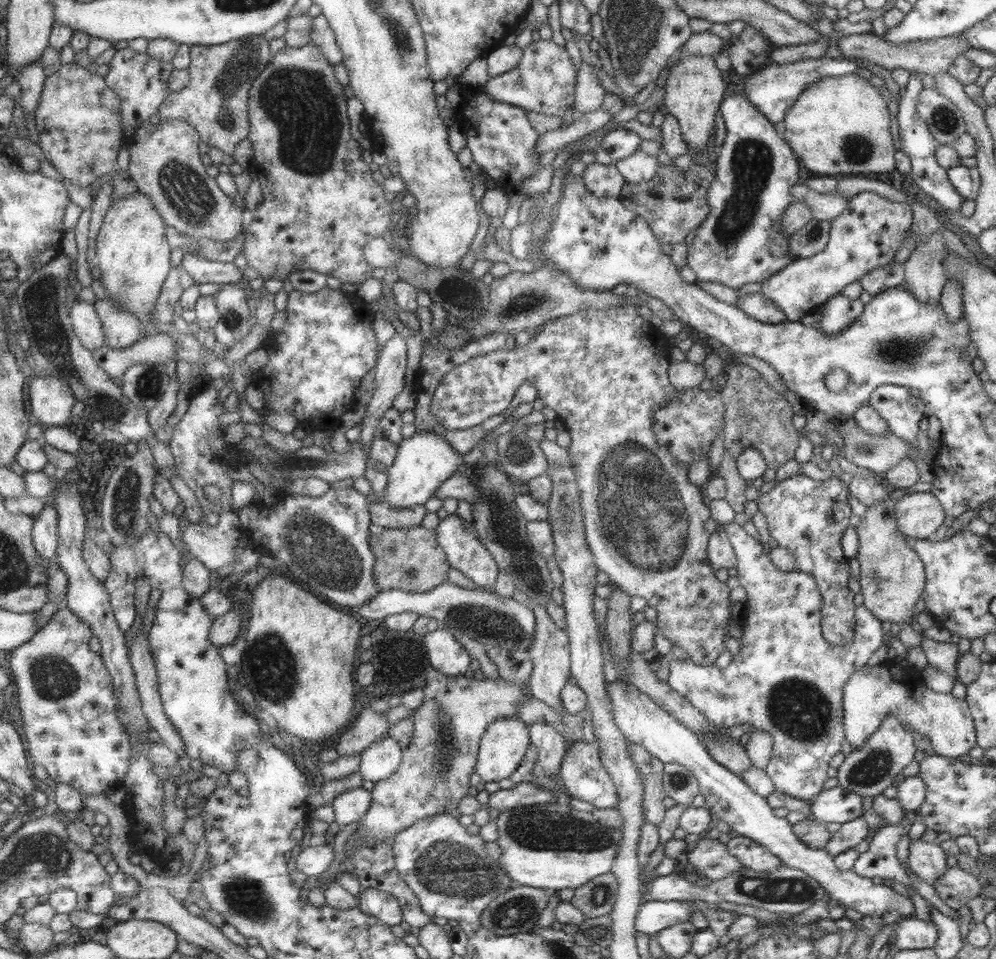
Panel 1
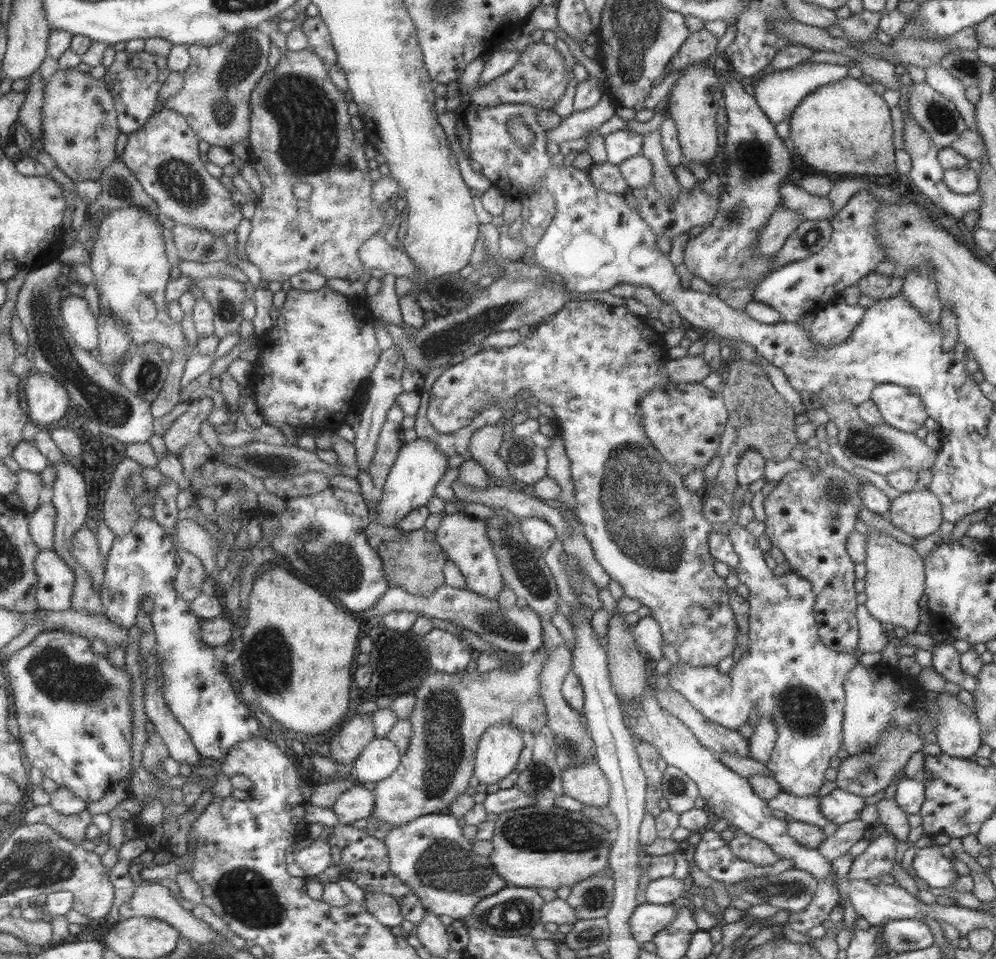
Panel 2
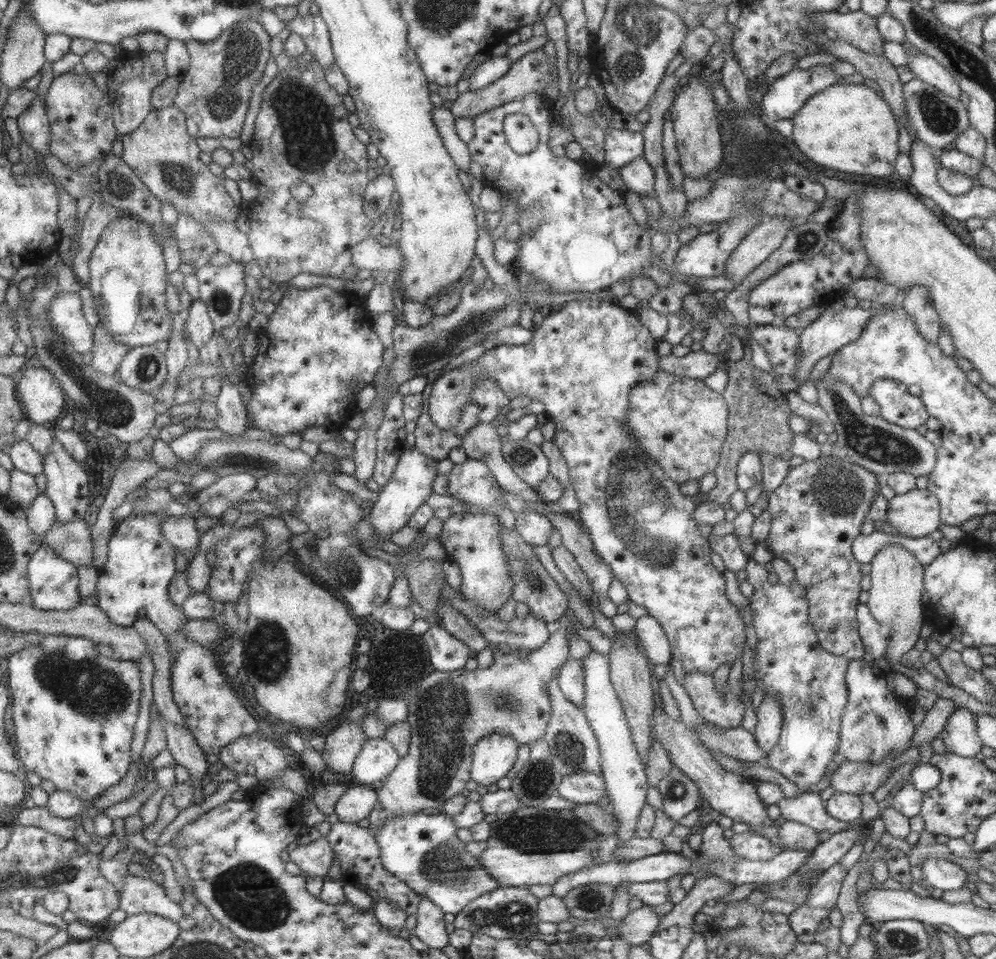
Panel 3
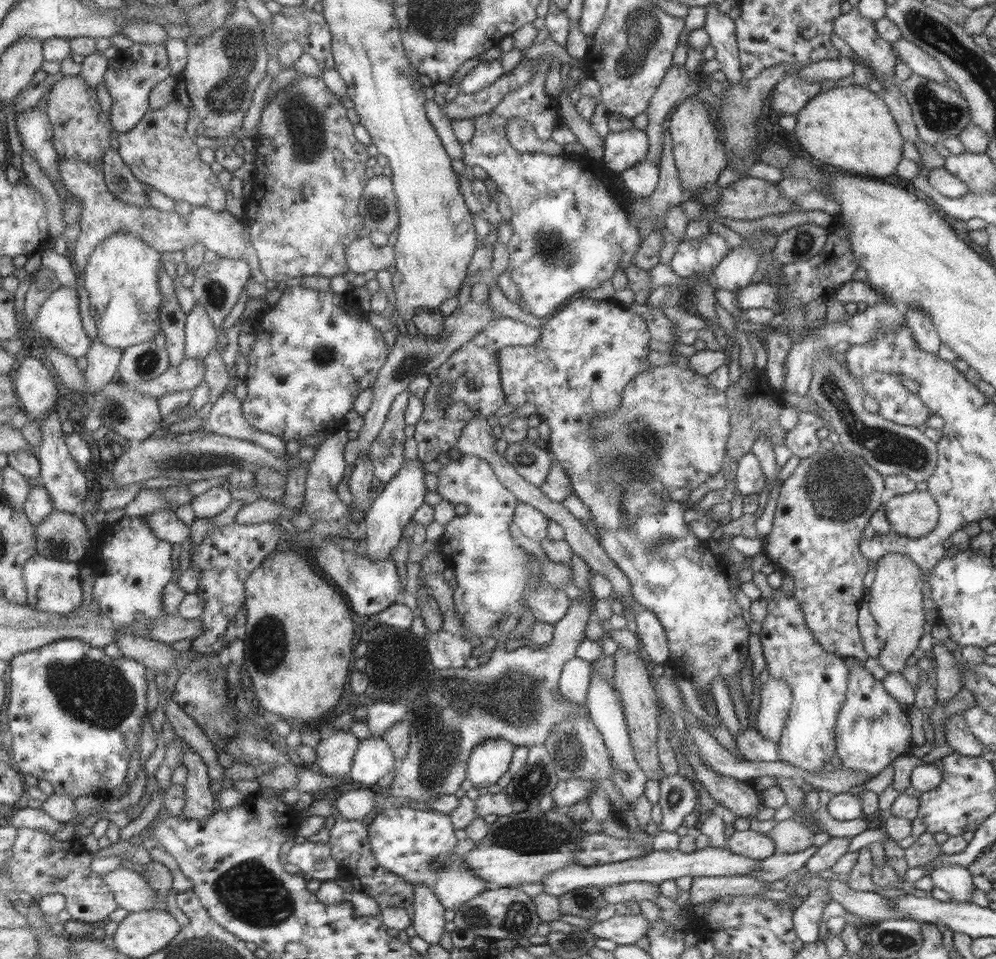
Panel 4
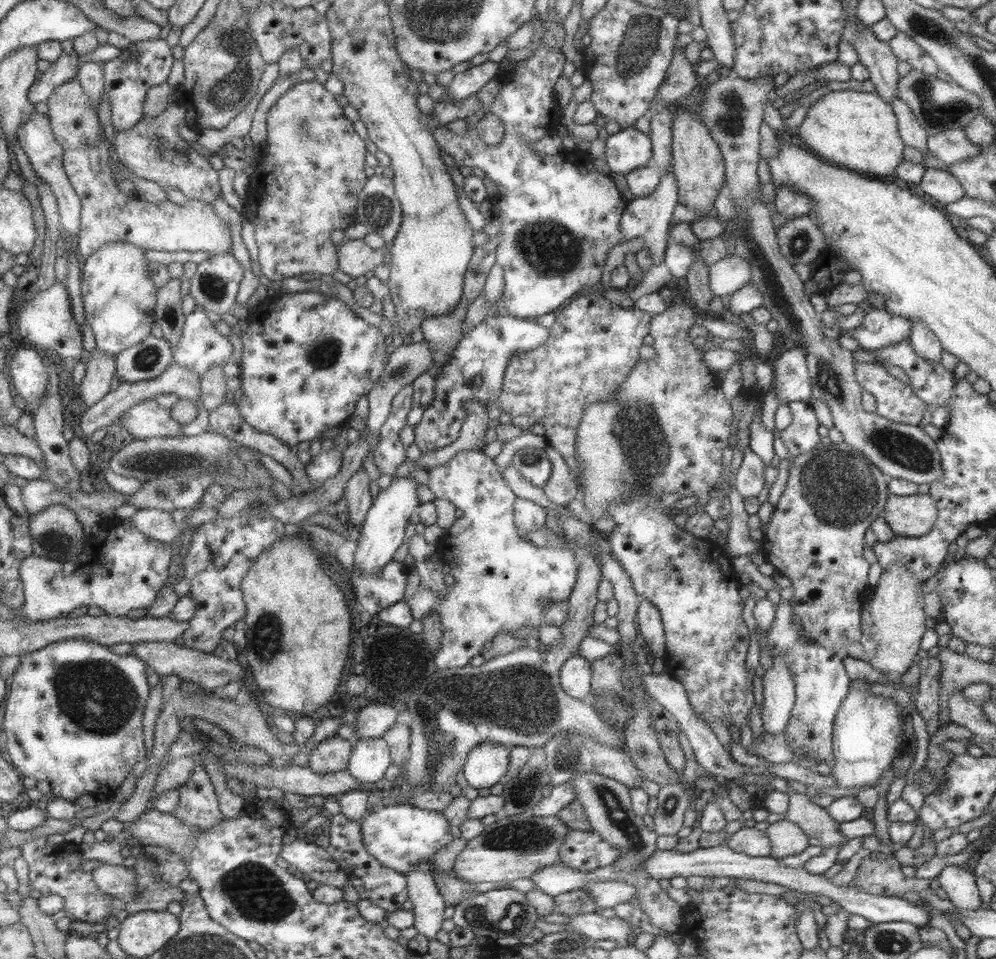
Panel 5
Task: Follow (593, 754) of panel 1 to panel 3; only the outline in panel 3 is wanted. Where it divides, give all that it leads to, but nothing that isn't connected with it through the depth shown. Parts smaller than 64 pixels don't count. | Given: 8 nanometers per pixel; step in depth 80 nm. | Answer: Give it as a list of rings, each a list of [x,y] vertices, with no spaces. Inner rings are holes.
[[[573,772],[562,778],[556,796],[579,804],[598,804],[605,795],[604,781],[597,774]]]

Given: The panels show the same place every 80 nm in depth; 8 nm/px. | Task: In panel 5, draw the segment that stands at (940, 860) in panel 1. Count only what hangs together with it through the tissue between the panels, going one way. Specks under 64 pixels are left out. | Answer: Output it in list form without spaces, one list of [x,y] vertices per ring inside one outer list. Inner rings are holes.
[[[959,865],[944,866],[936,876],[942,888],[955,907],[969,909],[979,907],[980,899],[975,887],[976,876]]]

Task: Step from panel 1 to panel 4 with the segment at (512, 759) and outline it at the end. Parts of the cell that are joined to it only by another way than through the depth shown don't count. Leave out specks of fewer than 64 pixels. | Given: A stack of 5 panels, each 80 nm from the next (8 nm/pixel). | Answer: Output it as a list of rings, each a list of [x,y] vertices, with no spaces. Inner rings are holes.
[[[487,739],[477,744],[466,763],[466,780],[475,789],[496,784],[508,770],[513,748],[513,744],[501,739]]]

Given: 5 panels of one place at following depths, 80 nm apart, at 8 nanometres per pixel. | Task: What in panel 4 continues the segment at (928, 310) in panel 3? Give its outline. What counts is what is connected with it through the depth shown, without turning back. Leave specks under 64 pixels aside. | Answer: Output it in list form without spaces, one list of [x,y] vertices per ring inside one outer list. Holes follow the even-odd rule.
[[[907,308],[904,314],[904,324],[910,328],[919,348],[925,352],[936,354],[942,342],[929,314],[925,314],[919,308]]]

